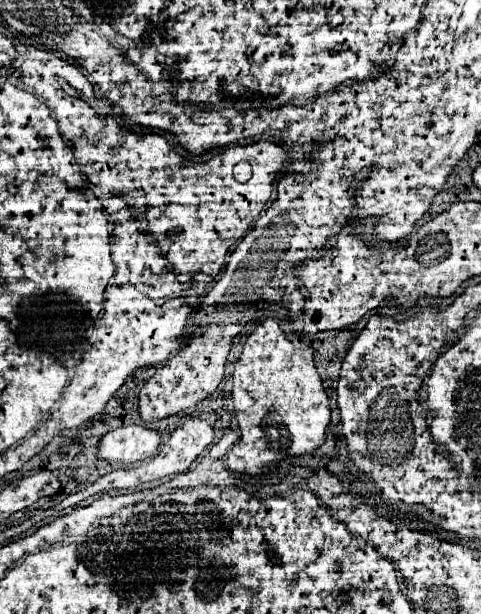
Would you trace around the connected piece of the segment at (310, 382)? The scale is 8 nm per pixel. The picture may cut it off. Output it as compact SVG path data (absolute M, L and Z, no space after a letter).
M266 318L256 332L252 332L244 344L244 350L234 364L234 390L232 390L232 400L236 408L236 418L240 426L240 440L238 444L232 446L228 454L228 464L232 472L242 472L242 474L260 474L266 466L296 456L304 452L312 452L324 442L326 436L326 426L330 422L330 400L324 392L321 378L316 372L314 360L312 360L312 346L306 346L302 342L300 334L294 334L290 338L282 328L280 320L276 318Z

